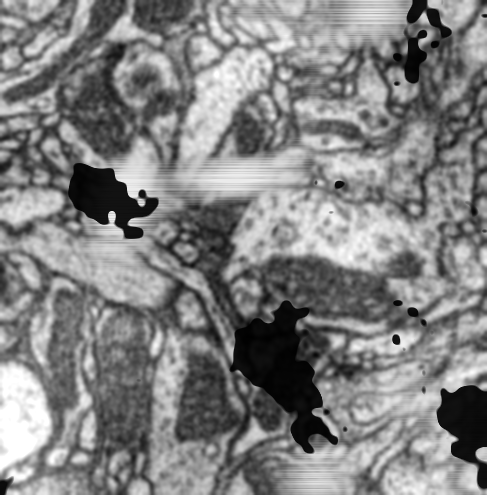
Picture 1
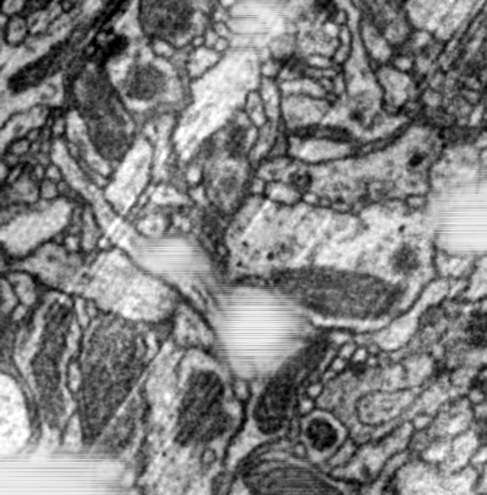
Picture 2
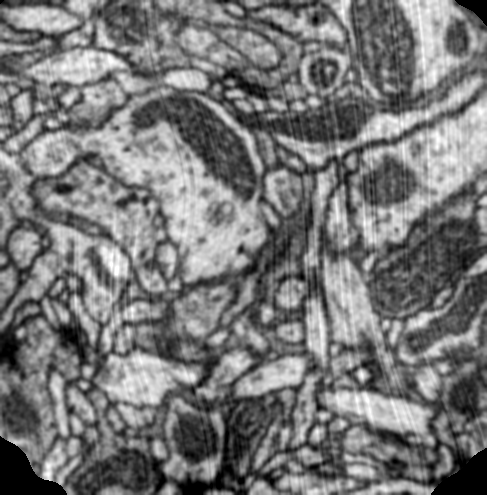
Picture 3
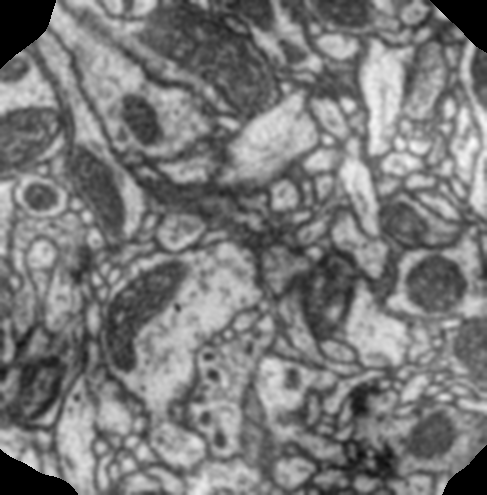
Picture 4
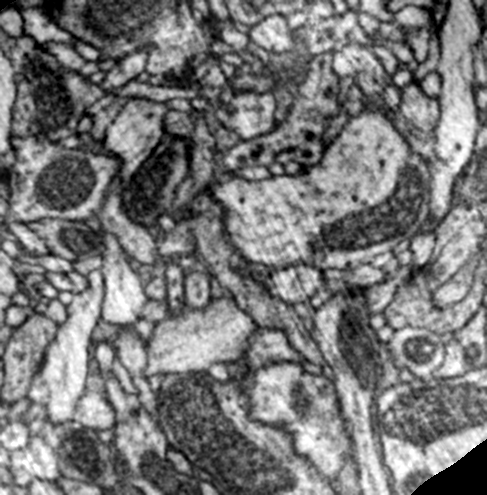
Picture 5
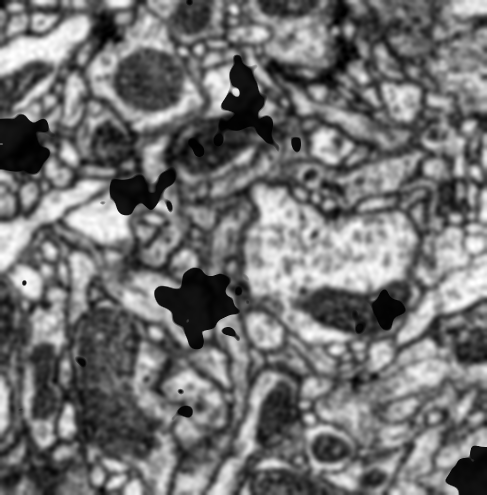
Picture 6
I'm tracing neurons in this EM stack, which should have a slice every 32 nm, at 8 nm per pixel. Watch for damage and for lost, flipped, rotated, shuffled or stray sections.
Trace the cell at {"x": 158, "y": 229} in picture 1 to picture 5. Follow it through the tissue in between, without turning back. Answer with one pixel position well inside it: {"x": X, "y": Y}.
{"x": 156, "y": 288}

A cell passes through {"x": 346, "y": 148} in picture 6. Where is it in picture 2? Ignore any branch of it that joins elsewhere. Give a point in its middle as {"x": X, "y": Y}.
{"x": 318, "y": 132}

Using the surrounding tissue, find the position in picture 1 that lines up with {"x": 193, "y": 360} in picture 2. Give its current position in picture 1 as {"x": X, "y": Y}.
{"x": 195, "y": 349}

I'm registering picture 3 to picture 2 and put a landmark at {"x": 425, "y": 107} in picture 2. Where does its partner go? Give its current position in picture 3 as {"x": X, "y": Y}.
{"x": 20, "y": 217}

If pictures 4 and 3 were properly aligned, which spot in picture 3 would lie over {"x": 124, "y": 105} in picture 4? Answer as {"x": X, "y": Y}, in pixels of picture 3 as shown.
{"x": 402, "y": 174}

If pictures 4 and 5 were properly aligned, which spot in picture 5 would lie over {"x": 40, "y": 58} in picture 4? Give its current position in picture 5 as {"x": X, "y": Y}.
{"x": 390, "y": 488}

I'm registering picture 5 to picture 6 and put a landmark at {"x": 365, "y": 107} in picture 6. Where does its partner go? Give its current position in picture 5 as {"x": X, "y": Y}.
{"x": 256, "y": 62}

